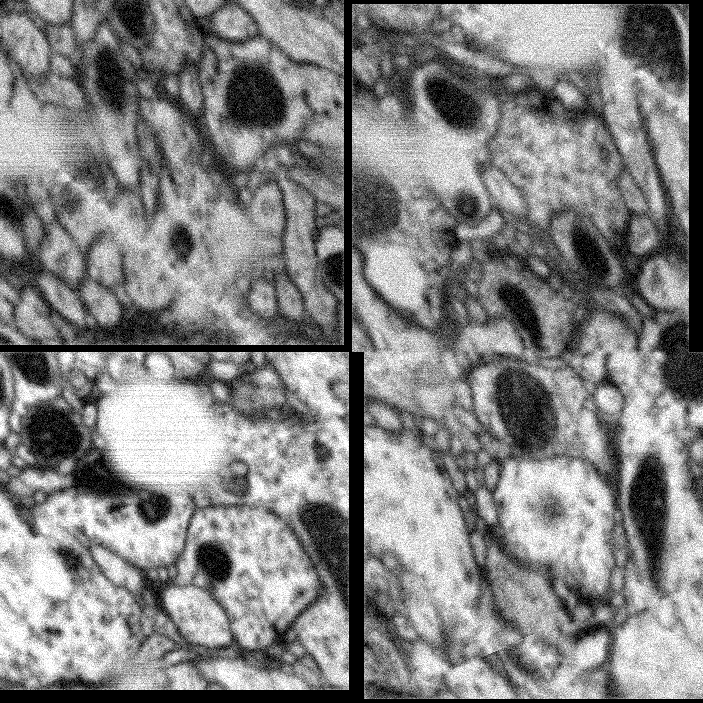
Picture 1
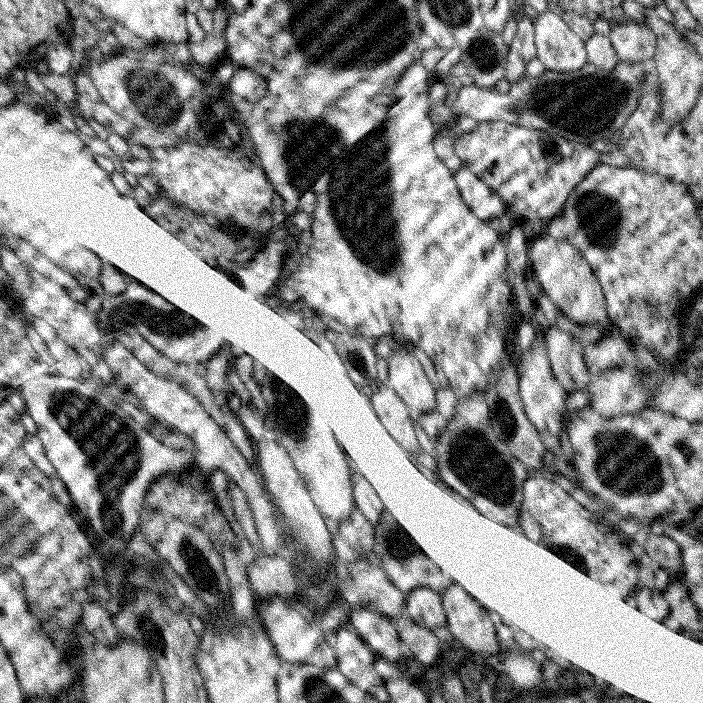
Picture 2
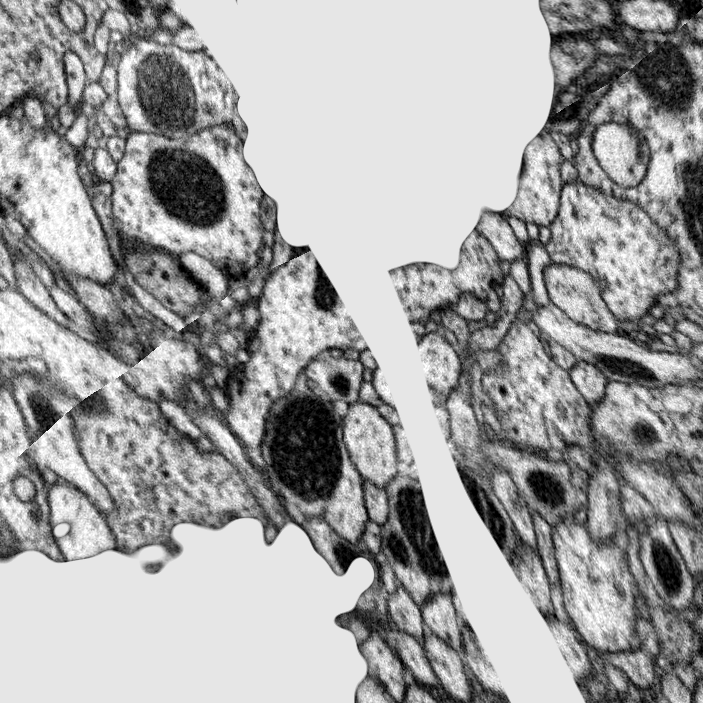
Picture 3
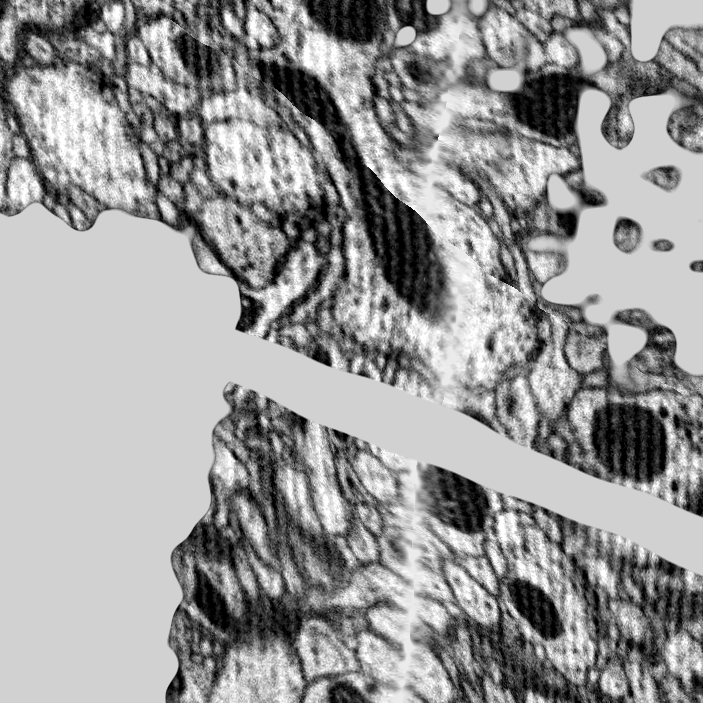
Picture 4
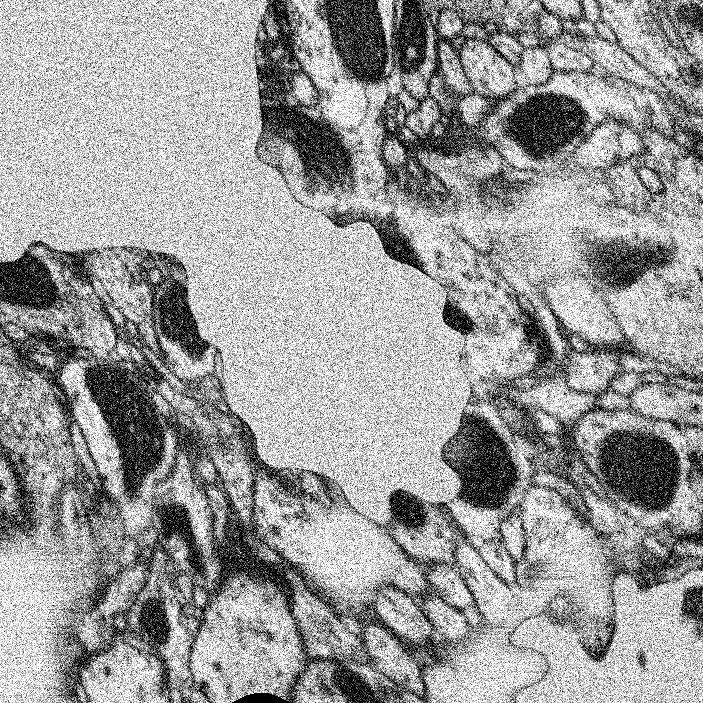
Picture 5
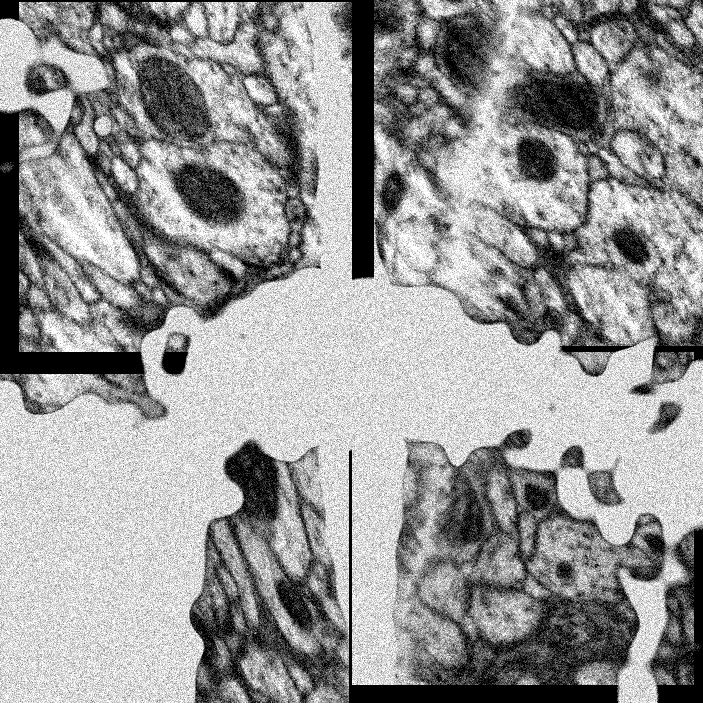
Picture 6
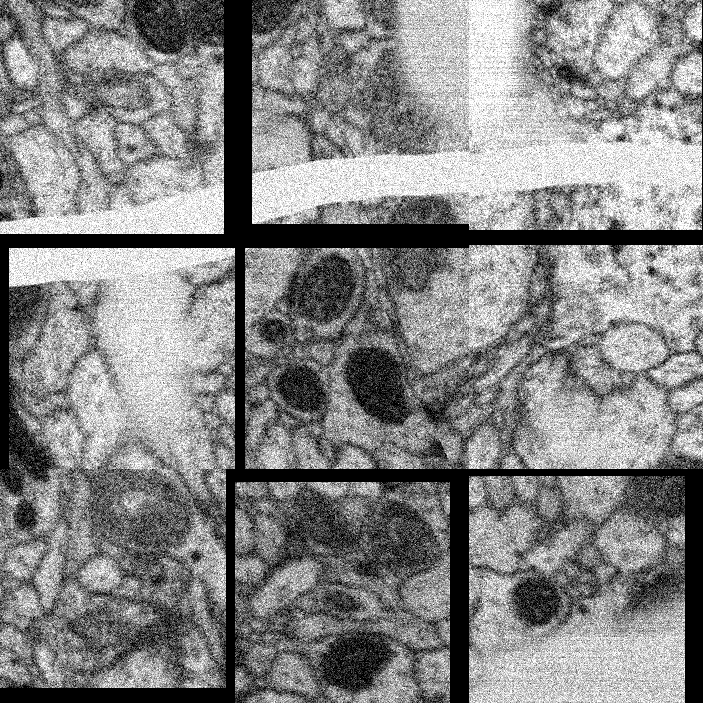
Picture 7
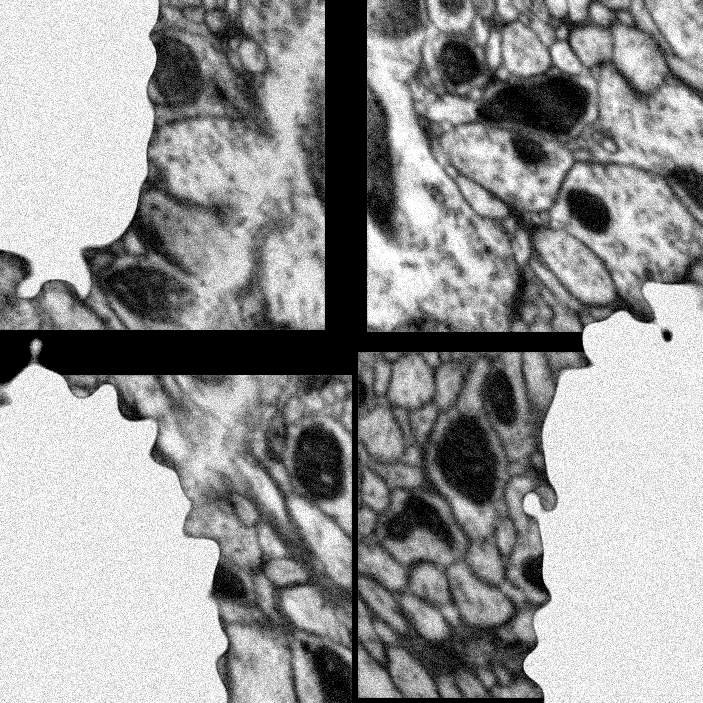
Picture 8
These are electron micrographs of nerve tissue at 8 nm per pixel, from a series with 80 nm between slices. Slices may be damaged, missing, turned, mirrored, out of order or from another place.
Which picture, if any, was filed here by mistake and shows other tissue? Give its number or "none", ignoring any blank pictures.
7

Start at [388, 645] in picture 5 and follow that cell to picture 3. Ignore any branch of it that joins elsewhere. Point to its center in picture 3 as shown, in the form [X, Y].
[377, 657]

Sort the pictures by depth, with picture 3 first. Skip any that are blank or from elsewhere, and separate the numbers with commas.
3, 6, 1, 8, 2, 4, 5

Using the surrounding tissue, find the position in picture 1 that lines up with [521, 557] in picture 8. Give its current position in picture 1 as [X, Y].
[164, 214]

